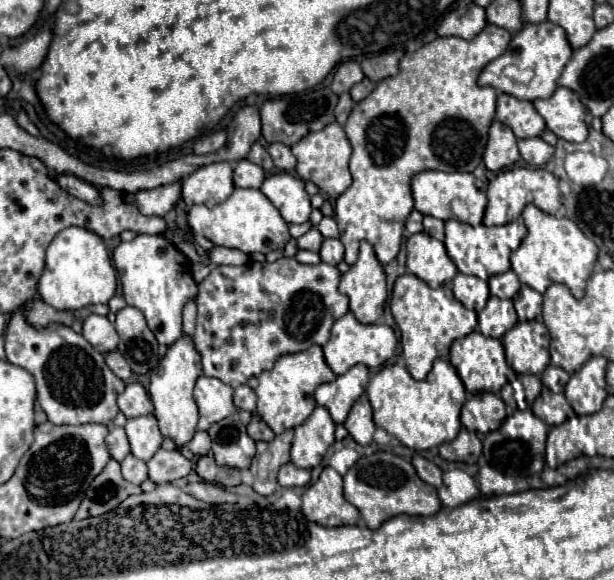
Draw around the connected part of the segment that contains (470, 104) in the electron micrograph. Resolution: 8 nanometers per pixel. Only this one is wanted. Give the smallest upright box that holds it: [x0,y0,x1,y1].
[333,24,511,266]

